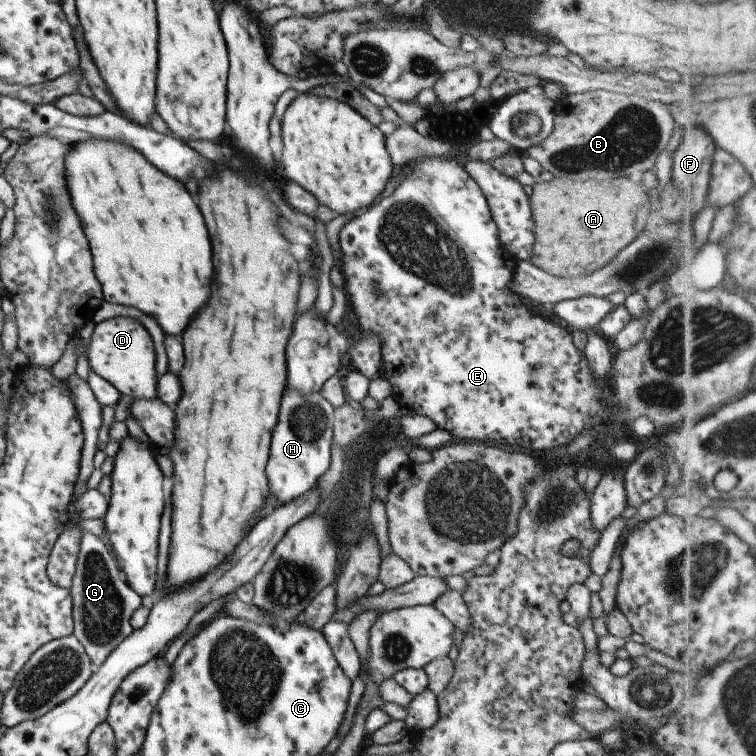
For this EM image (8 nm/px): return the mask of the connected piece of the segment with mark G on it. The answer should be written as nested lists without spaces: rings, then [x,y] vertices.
[[[83,531],[79,540],[78,555],[75,563],[69,594],[72,600],[71,620],[73,621],[72,635],[82,644],[85,654],[93,668],[97,668],[107,655],[125,640],[134,628],[129,624],[129,618],[134,610],[141,605],[141,598],[135,594],[126,582],[119,578],[119,571],[114,559],[110,556],[100,537],[88,531]]]

